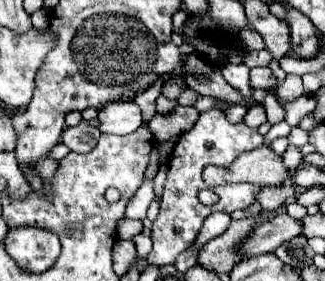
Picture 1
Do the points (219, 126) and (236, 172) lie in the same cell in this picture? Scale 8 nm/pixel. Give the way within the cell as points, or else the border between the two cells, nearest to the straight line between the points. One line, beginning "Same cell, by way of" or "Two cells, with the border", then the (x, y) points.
Two cells, with the border (206, 188), (205, 179), (202, 176), (205, 167), (208, 165), (228, 167), (240, 154), (265, 145)

